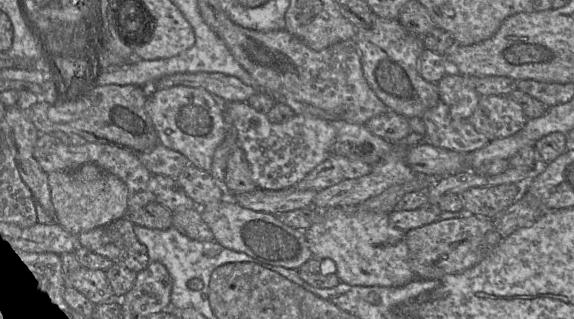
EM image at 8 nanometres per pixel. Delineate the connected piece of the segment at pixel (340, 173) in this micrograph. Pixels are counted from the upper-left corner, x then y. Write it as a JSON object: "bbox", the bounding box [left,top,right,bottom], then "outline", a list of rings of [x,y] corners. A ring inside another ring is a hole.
{"bbox":[294,155,372,191],"outline":[[[329,155],[294,187],[299,190],[322,191],[346,179],[356,179],[371,172],[372,166],[344,156]]]}

